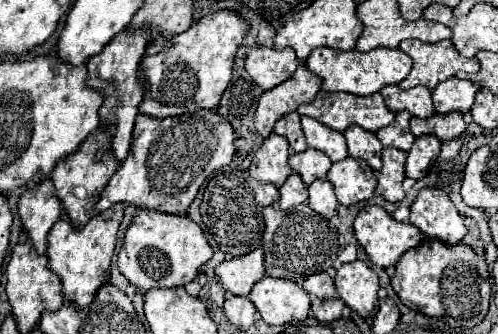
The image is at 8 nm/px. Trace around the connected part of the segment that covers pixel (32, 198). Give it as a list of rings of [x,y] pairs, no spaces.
[[[44,180],[36,190],[22,194],[18,204],[18,214],[26,236],[30,236],[34,250],[46,254],[46,238],[50,228],[62,218],[62,204],[54,196],[54,184]]]

